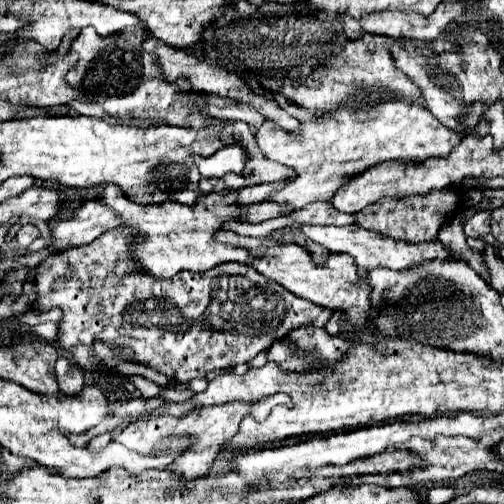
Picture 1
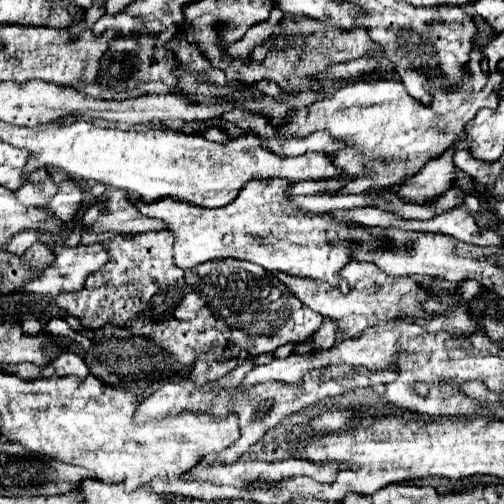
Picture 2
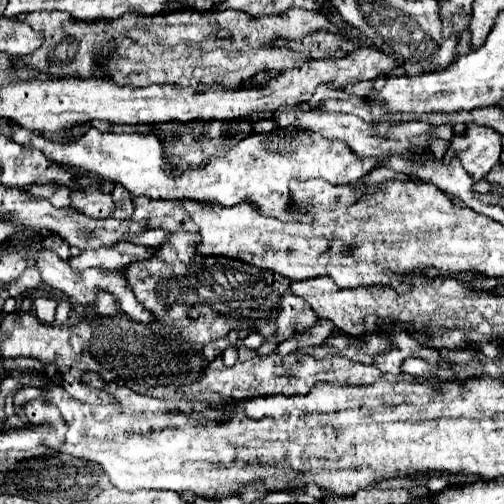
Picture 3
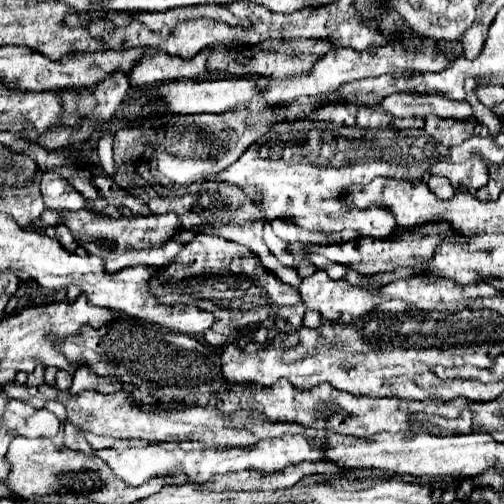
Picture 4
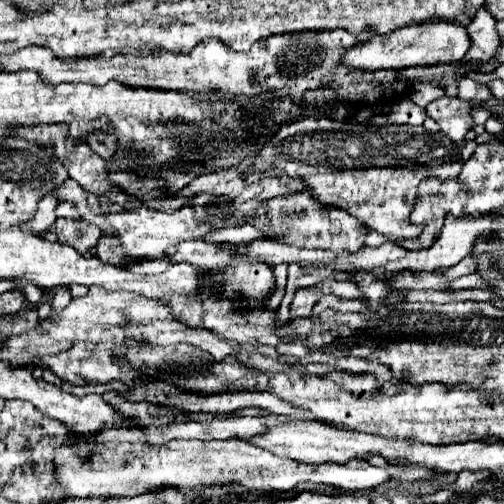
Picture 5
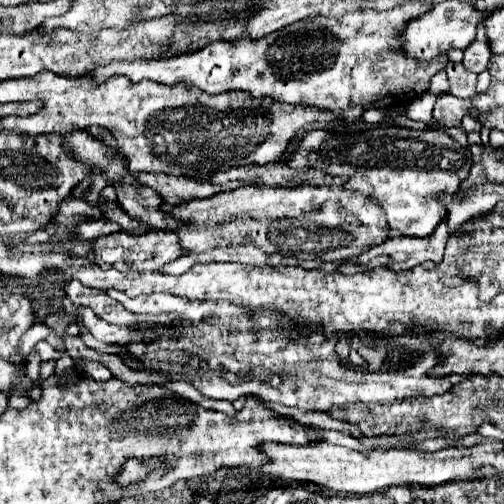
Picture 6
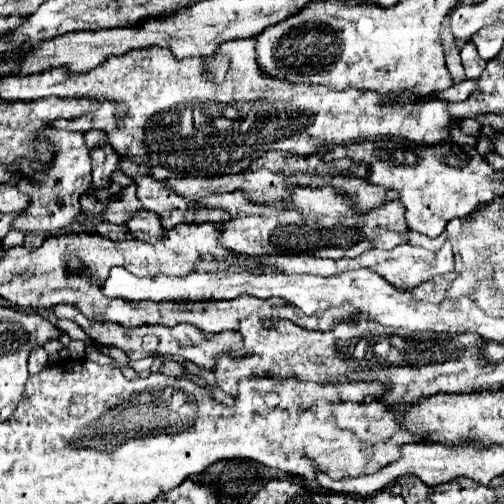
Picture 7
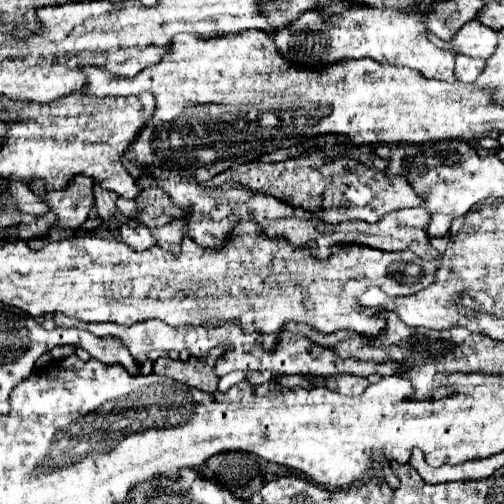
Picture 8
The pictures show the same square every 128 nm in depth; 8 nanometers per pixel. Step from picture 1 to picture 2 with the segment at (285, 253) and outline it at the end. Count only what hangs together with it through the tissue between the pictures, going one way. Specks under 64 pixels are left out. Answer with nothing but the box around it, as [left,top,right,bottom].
[272,262,430,338]

